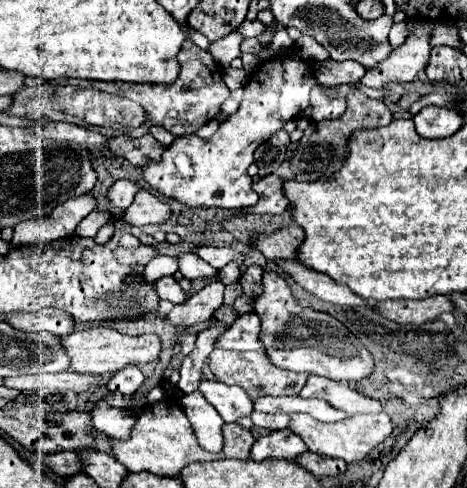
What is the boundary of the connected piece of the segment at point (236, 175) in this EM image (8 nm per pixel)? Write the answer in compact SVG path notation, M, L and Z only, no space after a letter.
M293 50L261 62L245 84L245 96L239 110L221 122L219 130L207 140L201 140L195 134L175 138L175 142L163 152L161 162L151 162L141 168L147 184L155 192L187 206L217 206L227 210L255 206L259 196L251 188L253 180L247 174L255 150L269 140L273 132L279 132L287 120L297 118L311 106L309 92L317 84L313 66Z

